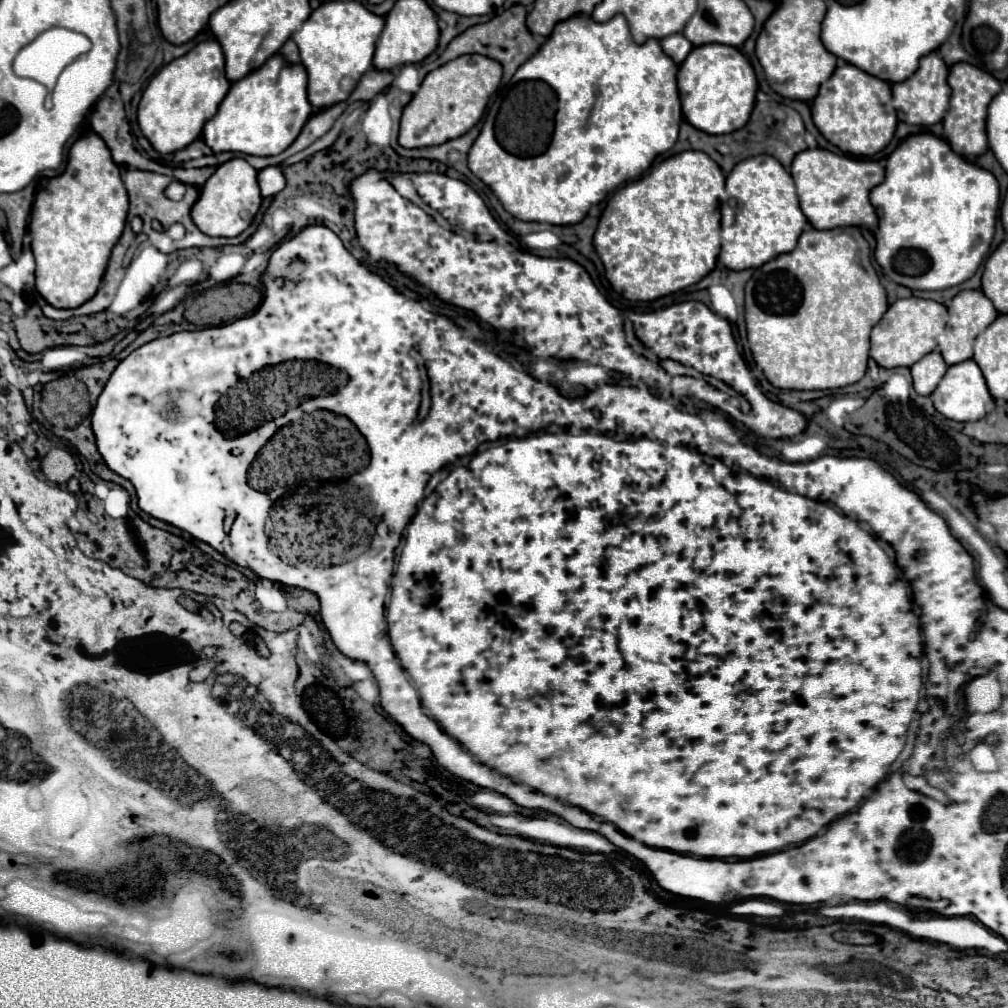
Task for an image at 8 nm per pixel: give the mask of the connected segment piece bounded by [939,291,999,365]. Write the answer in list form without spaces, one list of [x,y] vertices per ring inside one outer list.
[[[959,291],[949,303],[949,323],[945,327],[945,333],[939,341],[939,351],[945,359],[947,365],[955,365],[959,361],[971,359],[973,357],[973,339],[989,325],[995,321],[995,317],[999,315],[997,309],[991,305],[991,301],[981,293],[981,291]]]

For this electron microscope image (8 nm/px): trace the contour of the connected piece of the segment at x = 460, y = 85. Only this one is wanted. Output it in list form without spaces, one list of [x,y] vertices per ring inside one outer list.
[[[463,55],[431,71],[413,99],[405,105],[401,117],[399,143],[403,147],[429,147],[441,145],[467,133],[483,115],[489,97],[495,93],[503,75],[499,61],[483,55]]]

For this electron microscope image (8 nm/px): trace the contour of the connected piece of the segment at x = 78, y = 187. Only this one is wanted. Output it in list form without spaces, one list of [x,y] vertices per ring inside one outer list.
[[[97,133],[83,135],[71,145],[63,175],[47,181],[31,211],[31,251],[37,261],[35,287],[49,305],[73,309],[97,293],[111,249],[125,229],[127,209],[127,191],[109,147]]]

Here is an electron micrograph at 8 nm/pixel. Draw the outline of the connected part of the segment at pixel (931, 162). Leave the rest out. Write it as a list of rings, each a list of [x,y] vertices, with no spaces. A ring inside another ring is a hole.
[[[917,133],[887,157],[885,179],[871,189],[871,203],[879,215],[875,259],[883,275],[909,289],[935,291],[967,281],[989,253],[999,213],[999,184],[991,171],[959,157],[945,139]]]

